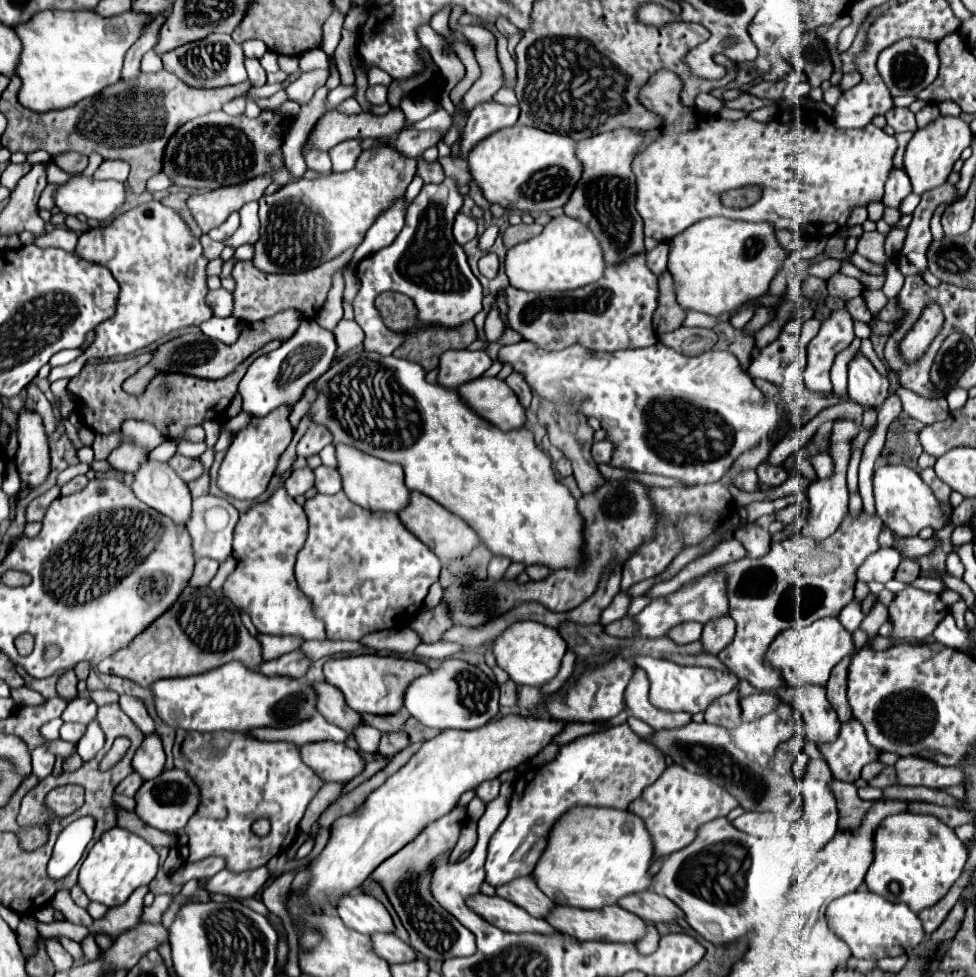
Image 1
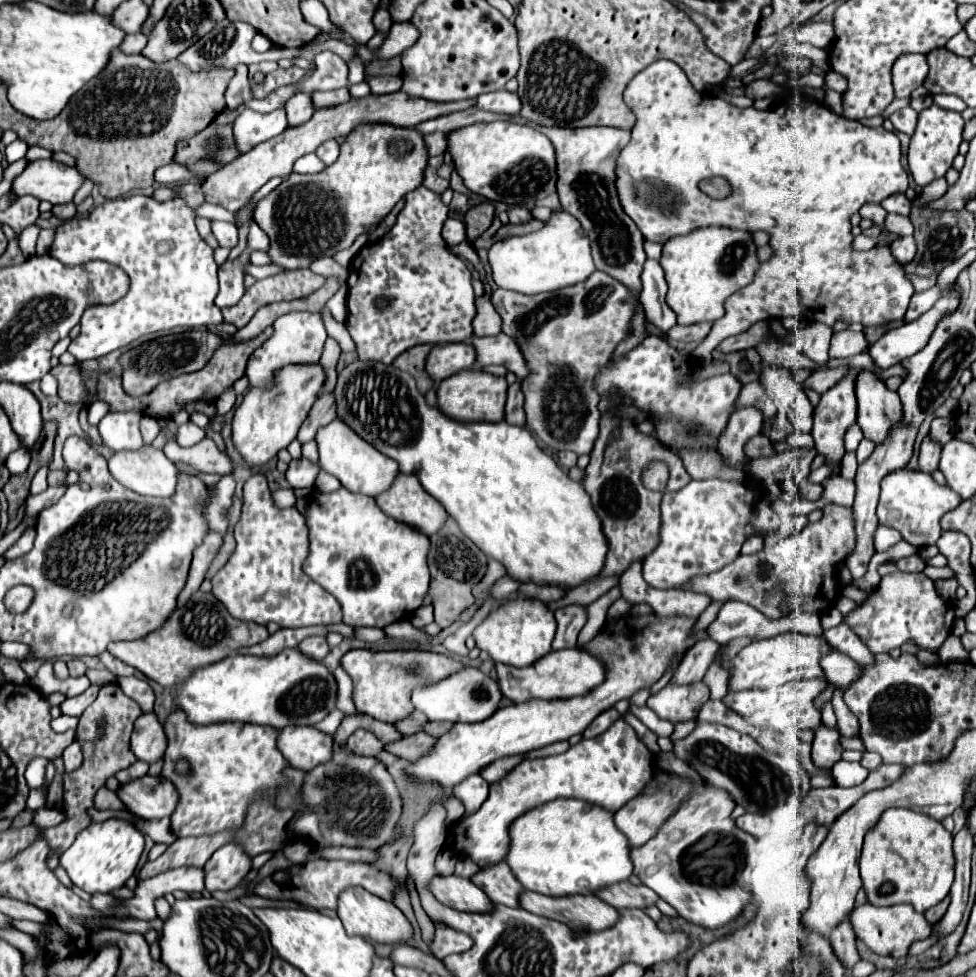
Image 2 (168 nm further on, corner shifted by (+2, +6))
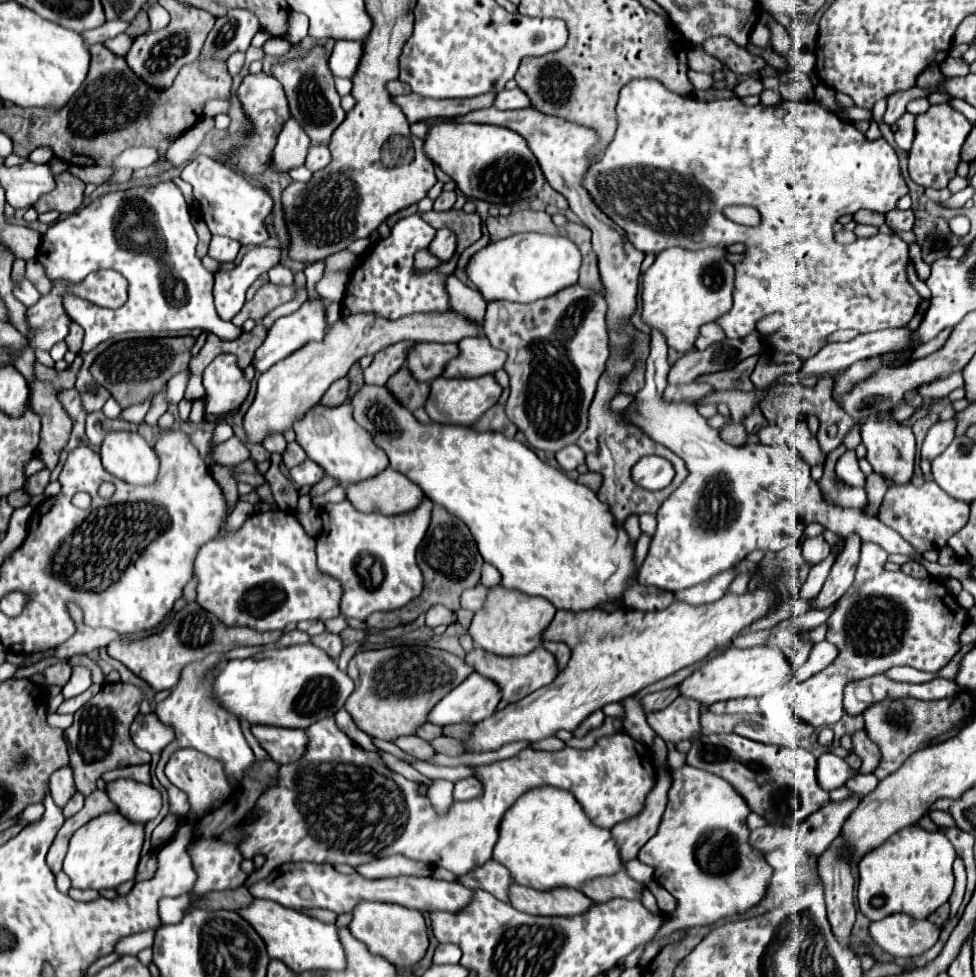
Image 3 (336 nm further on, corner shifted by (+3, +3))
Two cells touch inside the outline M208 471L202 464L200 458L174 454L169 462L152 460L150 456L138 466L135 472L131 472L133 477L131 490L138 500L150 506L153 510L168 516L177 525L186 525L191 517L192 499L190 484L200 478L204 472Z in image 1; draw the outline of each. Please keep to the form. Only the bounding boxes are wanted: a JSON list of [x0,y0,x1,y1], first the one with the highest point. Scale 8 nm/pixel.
[[168,453,208,484],[130,456,192,525]]

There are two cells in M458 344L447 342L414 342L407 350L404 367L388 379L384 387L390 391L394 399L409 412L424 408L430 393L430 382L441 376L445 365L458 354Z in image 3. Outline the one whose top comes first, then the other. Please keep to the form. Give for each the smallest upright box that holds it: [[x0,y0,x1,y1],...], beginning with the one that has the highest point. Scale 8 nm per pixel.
[[404,342,458,382],[384,366,430,412]]

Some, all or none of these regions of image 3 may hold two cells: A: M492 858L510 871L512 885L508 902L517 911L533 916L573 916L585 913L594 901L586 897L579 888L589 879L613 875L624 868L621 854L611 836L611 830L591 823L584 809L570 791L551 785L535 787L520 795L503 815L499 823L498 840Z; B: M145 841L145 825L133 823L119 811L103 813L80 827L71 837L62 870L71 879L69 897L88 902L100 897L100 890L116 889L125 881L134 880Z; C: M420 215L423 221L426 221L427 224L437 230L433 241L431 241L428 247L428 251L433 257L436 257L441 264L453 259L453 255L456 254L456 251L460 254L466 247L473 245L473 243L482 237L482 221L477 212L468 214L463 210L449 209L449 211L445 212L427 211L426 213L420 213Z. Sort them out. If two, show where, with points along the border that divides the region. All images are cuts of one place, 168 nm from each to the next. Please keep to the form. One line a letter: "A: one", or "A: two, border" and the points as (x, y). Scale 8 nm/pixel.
A: two, border (512, 882), (532, 886), (539, 890), (549, 890), (557, 886), (569, 886), (578, 889)
B: two, border (72, 887), (92, 888), (98, 892)
C: two, border (437, 230), (439, 228), (446, 228), (451, 231), (455, 235), (457, 250)

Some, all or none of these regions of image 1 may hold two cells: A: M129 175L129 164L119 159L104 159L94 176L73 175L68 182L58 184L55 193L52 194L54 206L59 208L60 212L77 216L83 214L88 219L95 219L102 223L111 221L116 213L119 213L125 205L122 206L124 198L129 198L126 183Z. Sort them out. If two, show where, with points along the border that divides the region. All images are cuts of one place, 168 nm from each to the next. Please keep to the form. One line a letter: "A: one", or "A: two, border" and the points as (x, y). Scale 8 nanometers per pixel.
A: two, border (92, 177), (116, 179), (125, 184)

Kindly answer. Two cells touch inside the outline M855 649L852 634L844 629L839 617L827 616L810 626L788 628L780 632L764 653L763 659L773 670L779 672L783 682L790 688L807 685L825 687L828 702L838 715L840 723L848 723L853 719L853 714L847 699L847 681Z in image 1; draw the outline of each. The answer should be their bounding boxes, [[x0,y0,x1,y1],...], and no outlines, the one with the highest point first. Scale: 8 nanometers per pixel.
[[763,616,855,688],[825,656,853,723]]

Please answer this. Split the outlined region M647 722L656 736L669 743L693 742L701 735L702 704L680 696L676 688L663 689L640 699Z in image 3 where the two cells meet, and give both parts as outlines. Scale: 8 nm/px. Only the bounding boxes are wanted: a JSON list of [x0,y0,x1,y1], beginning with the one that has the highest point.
[[640,688,679,714],[646,696,701,742]]

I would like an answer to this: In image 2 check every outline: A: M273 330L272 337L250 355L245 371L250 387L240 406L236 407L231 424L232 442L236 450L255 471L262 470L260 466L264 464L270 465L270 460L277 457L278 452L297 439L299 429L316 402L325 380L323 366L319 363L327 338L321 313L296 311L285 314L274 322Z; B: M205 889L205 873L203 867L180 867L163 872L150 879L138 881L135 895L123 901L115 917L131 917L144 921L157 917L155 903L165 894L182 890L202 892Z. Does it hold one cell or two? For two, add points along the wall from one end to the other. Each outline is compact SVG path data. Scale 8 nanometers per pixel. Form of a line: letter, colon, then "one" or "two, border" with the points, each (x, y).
A: two, border (319, 363), (287, 364), (275, 375), (275, 385), (270, 390), (249, 389)
B: one

